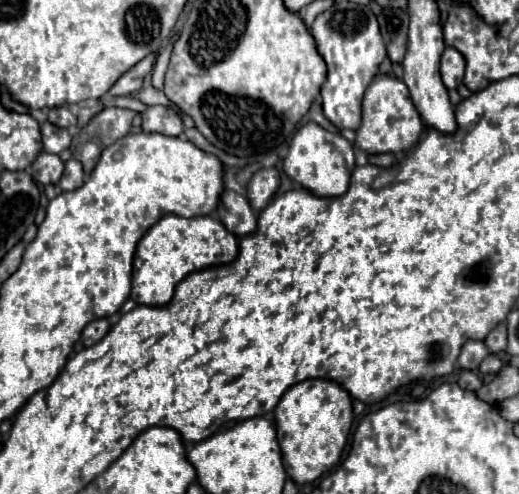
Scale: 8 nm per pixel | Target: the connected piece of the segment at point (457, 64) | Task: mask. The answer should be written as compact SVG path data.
M445 48L441 56L441 78L443 84L453 90L463 82L465 74L465 58L455 48Z

